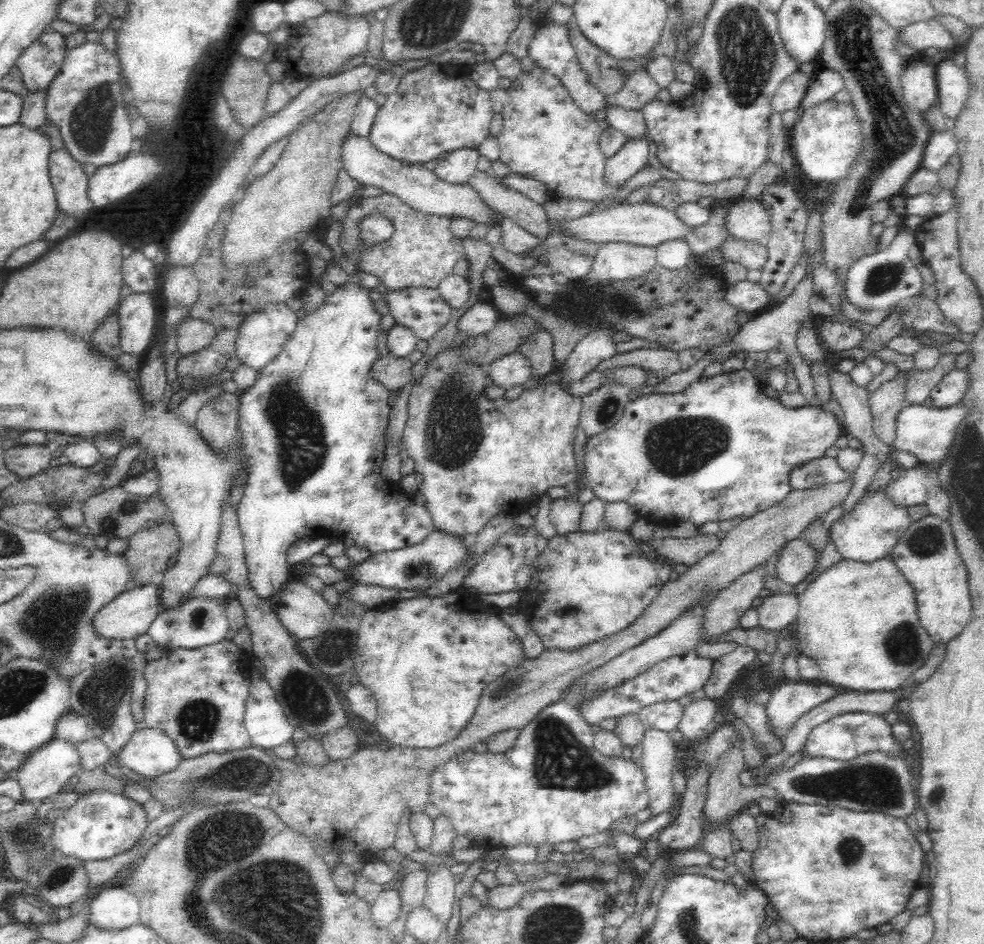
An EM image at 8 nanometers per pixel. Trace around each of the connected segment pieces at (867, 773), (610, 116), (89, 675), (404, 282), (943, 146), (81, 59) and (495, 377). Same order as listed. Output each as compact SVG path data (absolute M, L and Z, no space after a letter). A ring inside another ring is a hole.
M882 751L866 752L852 760L804 756L791 770L770 771L755 783L773 786L785 802L840 807L855 811L878 812L904 819L918 809L912 776L902 757Z
M604 104L605 120L612 128L625 134L627 138L647 136L646 125L641 110L628 110L615 104Z
M113 657L72 678L69 711L85 717L90 726L87 738L101 738L112 754L118 753L136 733L132 715L132 688L136 673L130 659Z
M383 193L376 198L362 197L348 208L339 246L343 254L354 256L361 272L378 277L378 285L392 291L409 287L438 289L444 278L454 275L458 260L465 258L463 240L451 232L450 226L451 220L446 216L424 214L396 196ZM372 214L384 216L394 226L393 236L373 245L374 248L366 246L362 239L362 220Z
M952 127L943 131L933 131L927 140L921 166L937 172L953 154L957 153L956 137Z
M85 41L68 49L58 74L46 88L44 106L46 120L60 129L63 148L72 159L98 168L122 160L131 151L132 120L122 89L118 59L101 42Z
M515 351L491 362L486 367L486 373L492 385L507 390L522 385L531 377L531 364L526 357Z

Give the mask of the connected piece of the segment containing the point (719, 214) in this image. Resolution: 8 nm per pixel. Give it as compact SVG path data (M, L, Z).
M716 206L711 209L711 212L710 220L704 226L694 227L694 230L688 234L688 238L685 240L693 254L702 256L713 249L720 250L722 244L728 240L725 219L729 208Z

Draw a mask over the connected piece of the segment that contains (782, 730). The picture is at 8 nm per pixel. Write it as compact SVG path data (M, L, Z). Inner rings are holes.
M798 682L780 683L772 691L764 706L771 732L781 742L786 742L785 734L796 722L808 714L812 708L827 702L838 693L838 688L828 684L806 684Z

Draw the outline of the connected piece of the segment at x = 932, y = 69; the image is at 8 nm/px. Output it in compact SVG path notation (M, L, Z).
M922 58L907 61L901 74L901 85L905 102L912 109L923 113L936 102L936 63L922 63Z

